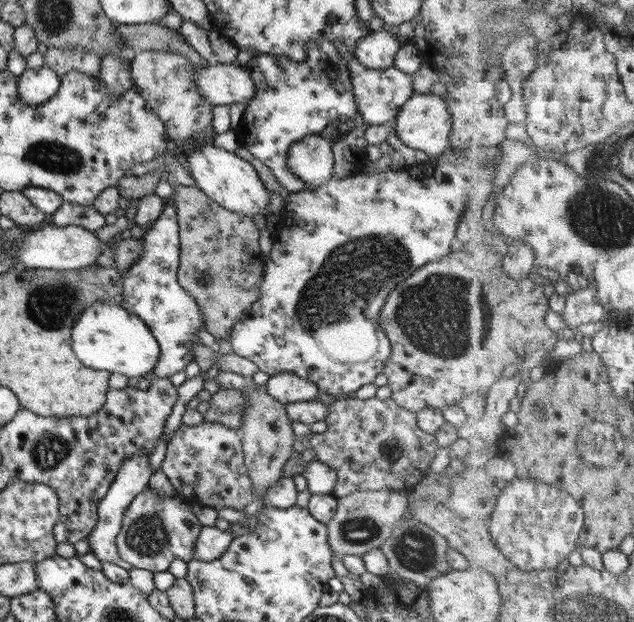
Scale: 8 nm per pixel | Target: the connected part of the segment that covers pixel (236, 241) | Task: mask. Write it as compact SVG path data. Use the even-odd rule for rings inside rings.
M172 184L172 188L179 238L179 263L175 274L177 282L196 301L206 332L220 342L227 339L229 328L242 311L258 298L256 289L261 281L264 263L259 249L259 230L256 229L252 217L222 208L198 187Z

